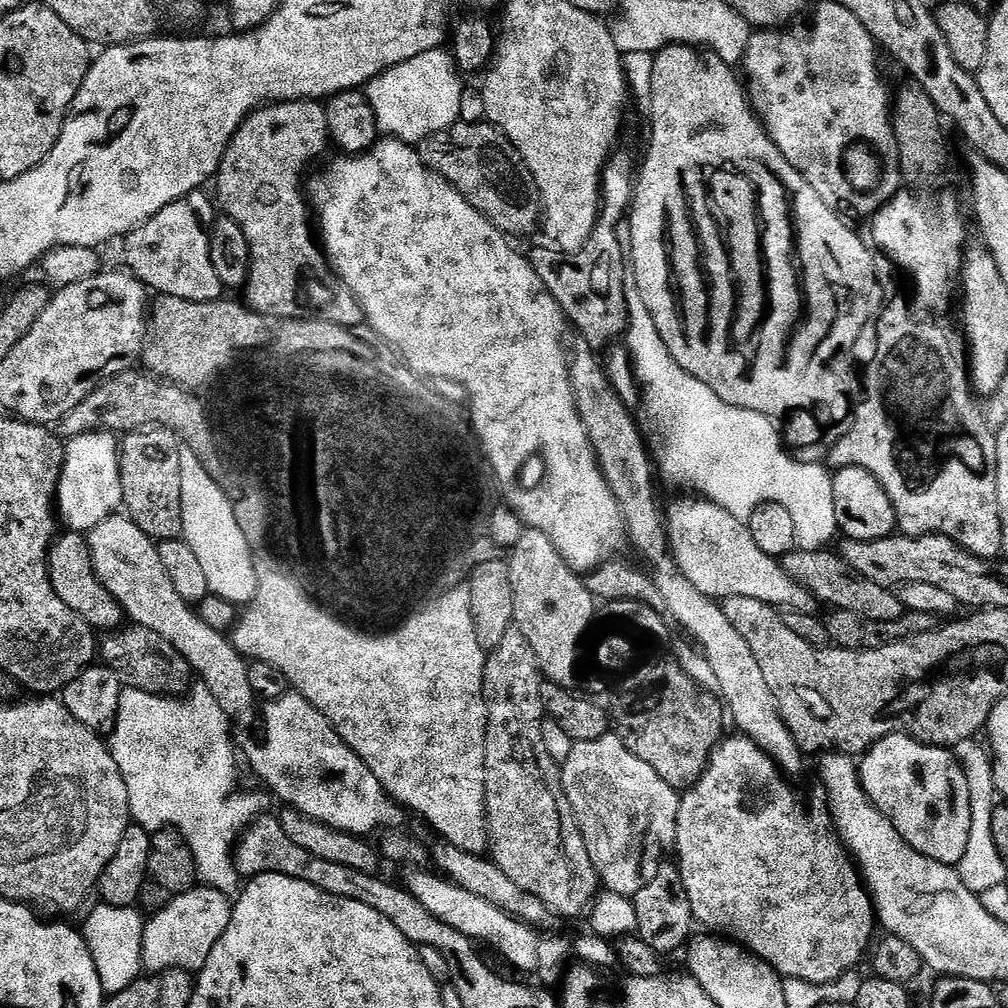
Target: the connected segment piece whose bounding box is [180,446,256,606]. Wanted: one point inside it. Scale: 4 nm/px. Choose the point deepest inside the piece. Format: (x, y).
(210, 529)

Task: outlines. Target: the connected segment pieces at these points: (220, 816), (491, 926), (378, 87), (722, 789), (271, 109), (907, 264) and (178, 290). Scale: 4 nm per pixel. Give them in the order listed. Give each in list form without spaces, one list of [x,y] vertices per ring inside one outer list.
[[[197,683],[194,688],[187,693],[188,700],[180,700],[184,698],[125,687],[120,693],[116,729],[110,734],[110,747],[114,762],[118,762],[118,770],[128,784],[132,820],[149,834],[175,830],[194,854],[199,883],[232,894],[242,884],[234,859],[236,842],[253,820],[265,815],[266,808],[260,796],[232,796],[236,792],[236,748],[228,729],[230,718],[204,683]]]
[[[410,868],[402,879],[405,891],[411,893],[420,905],[425,906],[434,918],[446,923],[451,929],[470,937],[474,942],[486,942],[492,946],[510,965],[516,969],[532,974],[542,980],[543,985],[552,986],[561,979],[564,965],[569,952],[569,942],[560,936],[550,936],[548,932],[541,932],[530,925],[518,922],[505,911],[491,906],[484,898],[480,898],[470,891],[462,889],[452,881],[440,877],[437,873],[424,872],[422,868]]]
[[[440,48],[418,54],[418,58],[410,58],[374,77],[366,86],[366,95],[370,106],[374,106],[381,133],[416,146],[426,137],[457,123],[461,119],[460,107],[464,104],[464,84],[460,79],[462,73],[455,59]]]
[[[743,734],[735,735],[721,739],[716,745],[708,760],[708,769],[702,774],[700,781],[681,795],[680,809],[676,815],[674,860],[680,870],[682,886],[686,886],[686,898],[690,902],[693,921],[699,927],[700,924],[704,927],[701,929],[743,946],[758,959],[768,963],[784,978],[811,984],[829,984],[839,976],[845,976],[847,972],[853,971],[857,967],[856,963],[863,958],[864,951],[866,951],[865,956],[869,951],[873,943],[872,935],[878,932],[876,909],[872,906],[872,898],[868,895],[868,889],[865,888],[864,881],[852,857],[848,854],[848,849],[841,844],[840,837],[836,835],[836,829],[832,827],[832,817],[826,811],[825,801],[823,799],[814,801],[812,812],[808,812],[807,806],[796,797],[795,790],[788,785],[791,783],[777,768],[774,761],[753,740]]]
[[[286,100],[257,108],[244,119],[222,158],[220,170],[214,177],[214,196],[223,215],[238,222],[238,226],[242,226],[242,234],[246,234],[246,242],[250,242],[252,273],[248,275],[246,285],[248,307],[255,312],[283,320],[325,320],[356,330],[359,329],[359,324],[365,323],[364,307],[356,301],[354,294],[340,281],[339,276],[333,272],[332,265],[328,263],[328,257],[324,255],[324,249],[314,235],[310,204],[306,199],[304,171],[327,148],[330,148],[330,137],[323,103],[314,100]]]
[[[912,190],[897,192],[889,204],[871,217],[871,243],[877,249],[880,247],[912,279],[917,305],[920,303],[928,312],[944,312],[962,288],[968,228],[964,225],[960,204],[954,197],[944,196],[940,204],[935,204],[920,196],[923,195]]]
[[[203,191],[191,192],[180,200],[166,206],[154,218],[144,224],[139,224],[134,231],[128,233],[124,248],[124,256],[128,259],[127,271],[138,277],[143,284],[148,285],[153,293],[160,296],[186,298],[190,302],[210,302],[221,299],[225,295],[224,284],[214,270],[214,262],[210,262],[210,238],[212,224],[218,219],[218,208],[211,195],[203,196]]]

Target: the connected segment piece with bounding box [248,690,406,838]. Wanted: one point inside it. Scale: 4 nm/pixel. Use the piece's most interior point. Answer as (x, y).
(304, 762)

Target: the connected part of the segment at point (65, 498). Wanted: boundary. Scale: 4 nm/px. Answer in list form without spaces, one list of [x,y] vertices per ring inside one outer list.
[[[83,432],[65,443],[63,470],[56,490],[56,512],[69,531],[90,532],[122,507],[119,439],[112,432]]]

